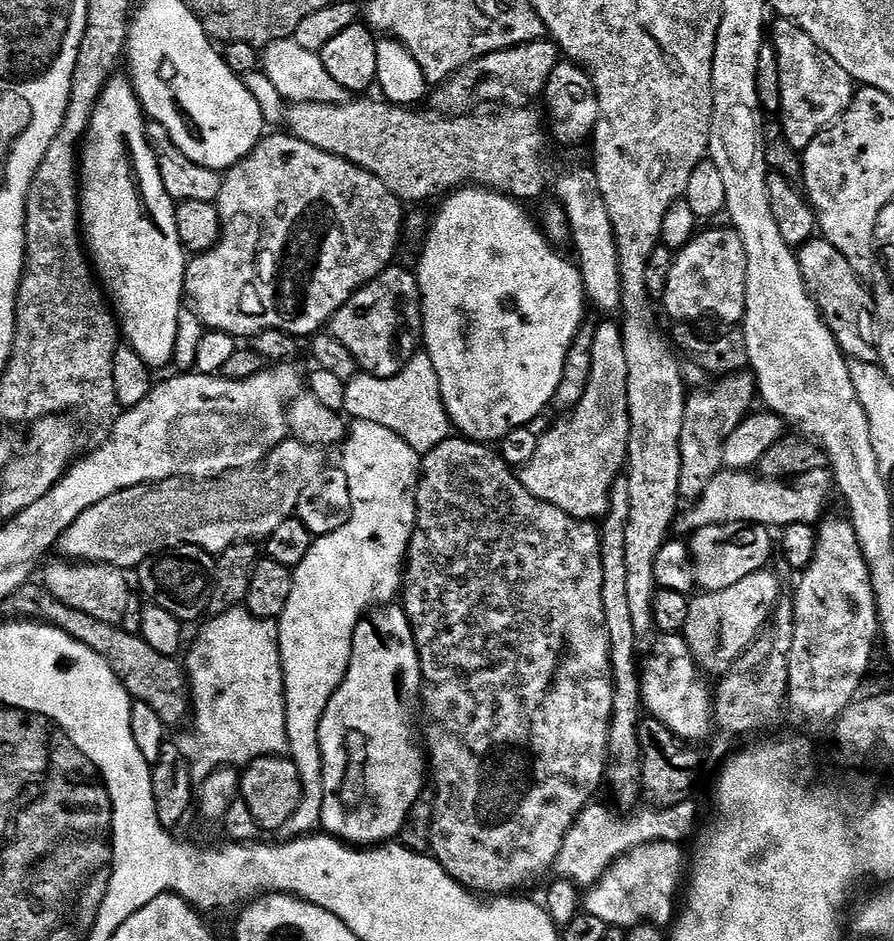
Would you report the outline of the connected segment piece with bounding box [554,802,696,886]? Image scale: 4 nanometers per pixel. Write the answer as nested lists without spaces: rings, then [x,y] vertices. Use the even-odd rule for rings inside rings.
[[[590,802],[588,803],[583,810],[580,811],[578,814],[578,818],[572,825],[570,826],[570,830],[566,834],[566,838],[562,842],[562,846],[560,847],[560,853],[556,856],[556,862],[554,865],[554,872],[557,872],[557,877],[563,878],[565,881],[571,882],[577,886],[591,886],[593,884],[598,883],[603,876],[606,874],[606,870],[610,867],[611,864],[618,859],[619,856],[624,856],[627,854],[630,850],[634,850],[638,846],[642,846],[643,844],[653,844],[654,842],[658,842],[659,840],[665,840],[666,842],[670,842],[671,844],[680,844],[681,842],[684,842],[684,839],[687,838],[688,835],[691,834],[692,831],[696,828],[696,808],[694,805],[692,805],[692,802],[685,802],[683,804],[675,804],[673,808],[661,808],[659,806],[644,806],[641,807],[639,810],[641,812],[636,812],[633,814],[633,816],[615,816],[614,813],[611,812],[610,809],[607,808],[604,804],[596,804],[597,802]]]

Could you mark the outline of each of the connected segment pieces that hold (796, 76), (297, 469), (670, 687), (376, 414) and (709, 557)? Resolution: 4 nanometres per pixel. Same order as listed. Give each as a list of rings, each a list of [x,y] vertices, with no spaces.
[[[777,19],[775,23],[770,28],[770,44],[776,50],[781,75],[779,115],[790,146],[802,150],[848,109],[854,95],[854,81],[842,66],[838,66],[838,62],[834,62],[834,58],[830,58],[830,54],[818,47],[806,30],[794,26],[794,22],[789,20]]]
[[[291,438],[283,440],[278,447],[269,453],[266,459],[255,464],[253,468],[239,468],[233,472],[227,472],[221,476],[215,476],[209,480],[190,480],[187,476],[175,476],[169,480],[160,480],[157,484],[139,484],[133,488],[122,490],[118,494],[110,494],[110,498],[102,498],[102,502],[98,502],[94,506],[90,506],[90,510],[86,510],[82,514],[78,514],[78,518],[74,518],[72,525],[61,533],[58,541],[58,551],[61,557],[67,558],[73,562],[87,562],[89,564],[113,564],[115,568],[125,570],[135,569],[147,556],[155,556],[163,553],[165,550],[176,550],[179,544],[193,544],[196,548],[201,548],[204,552],[212,552],[211,554],[219,554],[225,552],[231,544],[243,544],[245,542],[260,542],[274,530],[278,530],[278,526],[282,526],[282,522],[293,519],[296,507],[298,506],[298,498],[302,498],[302,490],[306,490],[306,486],[310,483],[310,478],[314,478],[326,466],[324,460],[325,453],[319,448],[313,448],[310,444],[303,444],[301,440],[293,440]]]
[[[664,634],[652,648],[652,657],[642,664],[640,673],[640,699],[642,708],[651,719],[662,722],[679,740],[697,742],[713,731],[712,705],[714,692],[709,681],[692,657],[690,646],[683,635]]]
[[[417,351],[401,372],[390,378],[378,378],[367,374],[358,374],[346,383],[346,402],[344,412],[352,420],[378,422],[386,430],[394,430],[418,453],[434,450],[450,436],[450,421],[444,408],[444,399],[440,393],[438,374],[434,362],[430,362],[427,351]]]
[[[719,524],[691,533],[690,547],[696,567],[697,585],[704,592],[726,590],[726,586],[742,582],[746,574],[767,569],[772,552],[774,556],[774,536],[771,534],[773,535],[763,524]]]

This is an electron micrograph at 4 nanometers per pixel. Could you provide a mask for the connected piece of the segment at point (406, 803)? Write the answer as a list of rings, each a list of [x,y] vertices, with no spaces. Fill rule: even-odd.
[[[377,606],[367,613],[354,630],[352,639],[352,657],[346,670],[346,678],[338,686],[338,690],[330,698],[326,706],[326,714],[320,723],[320,753],[322,754],[322,778],[324,779],[324,797],[322,798],[322,818],[320,823],[327,835],[353,846],[380,846],[392,842],[399,837],[402,822],[406,822],[406,814],[421,799],[426,784],[426,752],[418,739],[418,728],[412,725],[412,715],[417,715],[418,701],[422,696],[422,681],[420,679],[420,655],[416,649],[416,640],[412,636],[412,627],[408,625],[408,615],[400,606]]]

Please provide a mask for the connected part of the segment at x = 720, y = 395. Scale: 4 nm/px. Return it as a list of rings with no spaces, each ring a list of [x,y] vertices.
[[[745,370],[717,379],[713,388],[705,392],[696,392],[684,401],[684,421],[682,422],[682,438],[680,453],[682,454],[682,472],[680,474],[681,497],[688,502],[695,502],[706,490],[706,486],[722,470],[722,450],[726,438],[734,434],[734,430],[749,415],[753,407],[752,399],[758,396],[756,378],[751,371]]]

